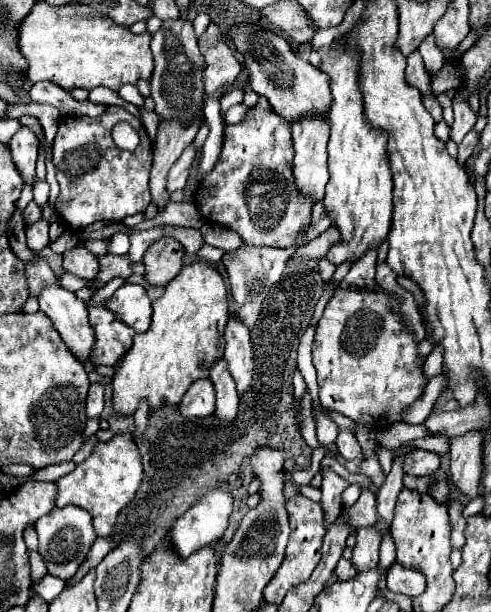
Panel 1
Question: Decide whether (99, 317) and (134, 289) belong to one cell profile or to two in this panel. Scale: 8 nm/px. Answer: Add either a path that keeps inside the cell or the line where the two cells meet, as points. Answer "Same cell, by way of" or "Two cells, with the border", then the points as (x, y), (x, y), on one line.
Two cells, with the border (106, 307), (108, 310), (111, 310), (116, 315), (116, 318), (118, 318), (120, 322), (123, 322), (126, 326), (133, 328), (137, 333)

